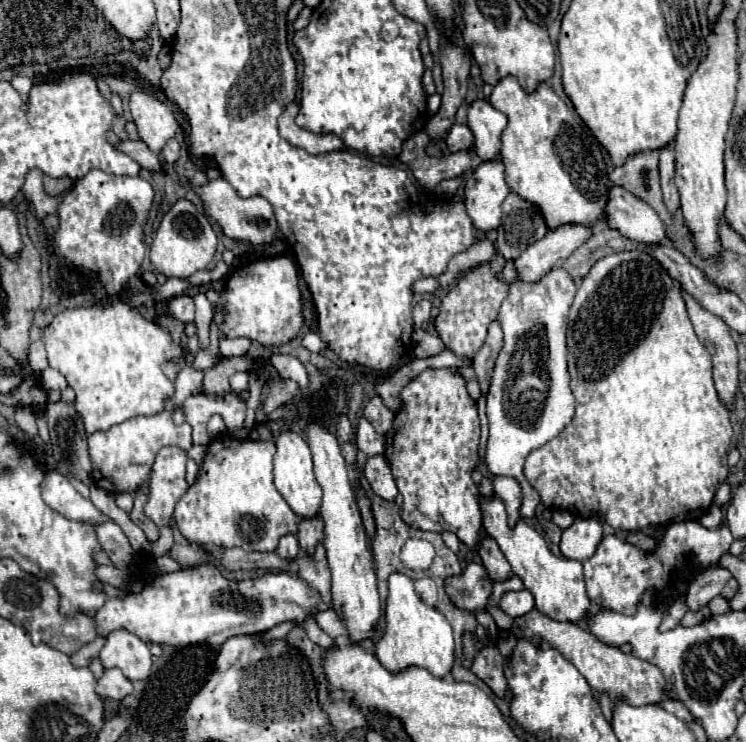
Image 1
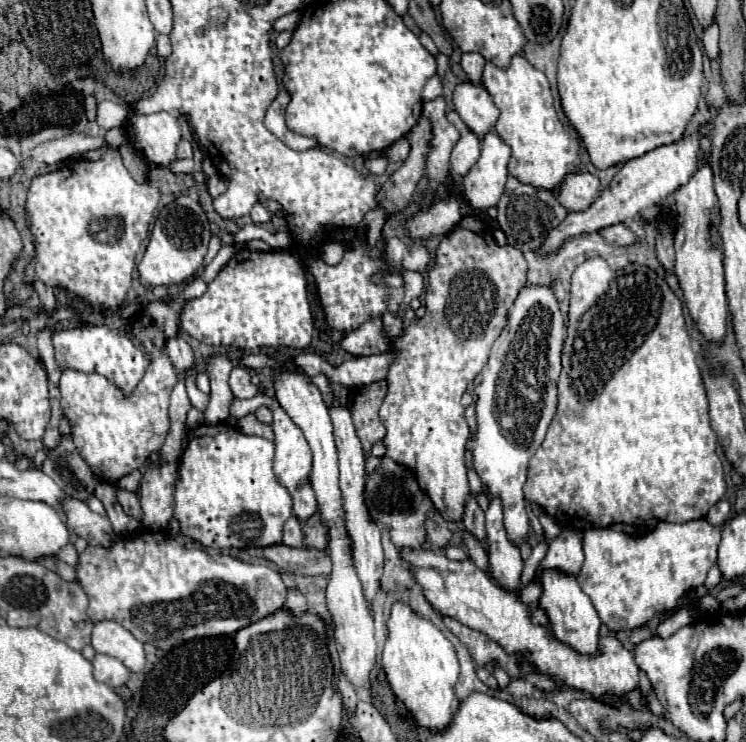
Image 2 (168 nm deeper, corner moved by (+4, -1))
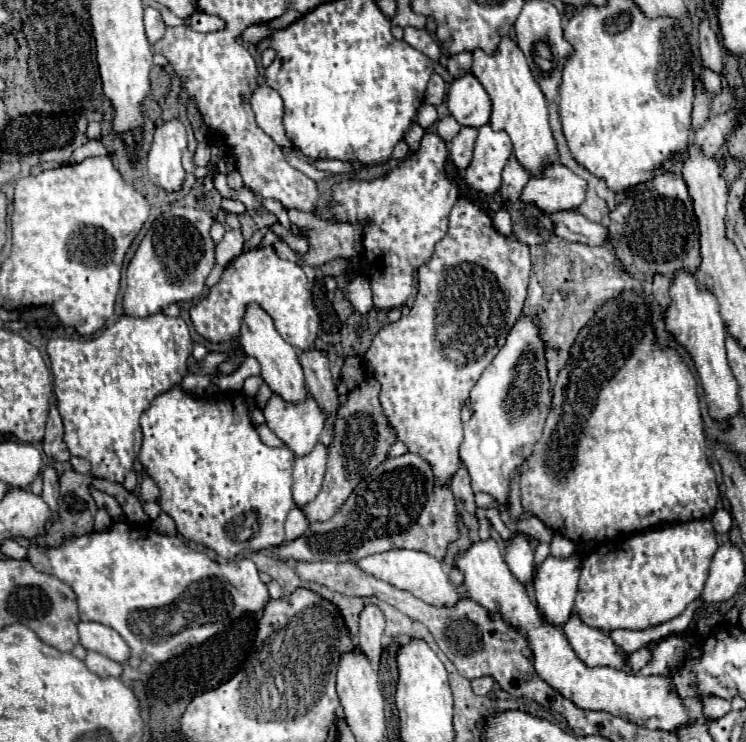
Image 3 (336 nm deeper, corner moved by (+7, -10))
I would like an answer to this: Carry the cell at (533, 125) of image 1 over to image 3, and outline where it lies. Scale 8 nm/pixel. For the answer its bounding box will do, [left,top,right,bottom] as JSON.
[472,37,558,177]

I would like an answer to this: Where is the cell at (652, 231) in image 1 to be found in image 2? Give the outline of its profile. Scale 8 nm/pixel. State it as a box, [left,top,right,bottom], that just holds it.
[555,170,601,212]

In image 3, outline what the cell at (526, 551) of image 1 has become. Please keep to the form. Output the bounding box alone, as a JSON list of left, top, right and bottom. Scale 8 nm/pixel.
[562,613,624,669]

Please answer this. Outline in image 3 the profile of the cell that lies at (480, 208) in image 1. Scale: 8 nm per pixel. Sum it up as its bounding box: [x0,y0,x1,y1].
[464,125,512,195]

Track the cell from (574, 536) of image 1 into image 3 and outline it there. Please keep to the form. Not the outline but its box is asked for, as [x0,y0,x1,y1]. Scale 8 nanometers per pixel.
[534,553,580,625]

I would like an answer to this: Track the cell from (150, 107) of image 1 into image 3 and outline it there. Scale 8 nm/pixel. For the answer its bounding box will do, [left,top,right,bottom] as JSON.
[148,119,186,191]

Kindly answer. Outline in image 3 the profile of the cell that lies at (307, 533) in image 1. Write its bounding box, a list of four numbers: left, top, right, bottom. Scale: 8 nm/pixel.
[292,445,326,509]

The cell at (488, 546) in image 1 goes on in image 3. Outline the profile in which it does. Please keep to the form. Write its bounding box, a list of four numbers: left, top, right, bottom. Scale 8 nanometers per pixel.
[450,467,476,515]

